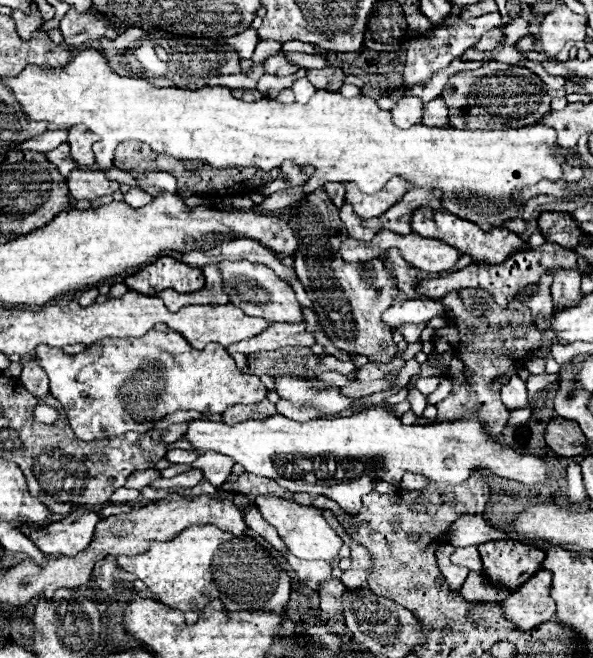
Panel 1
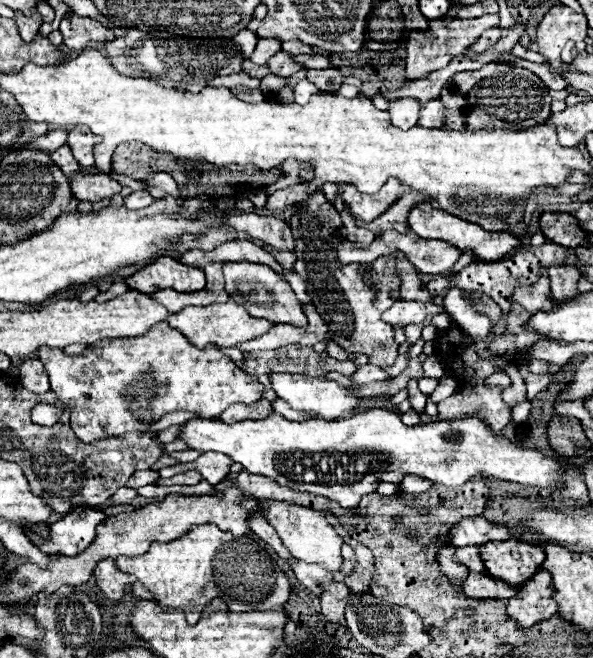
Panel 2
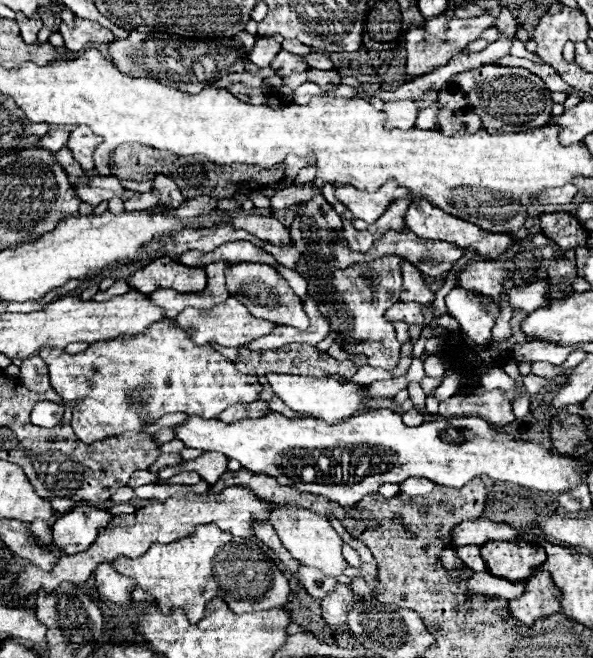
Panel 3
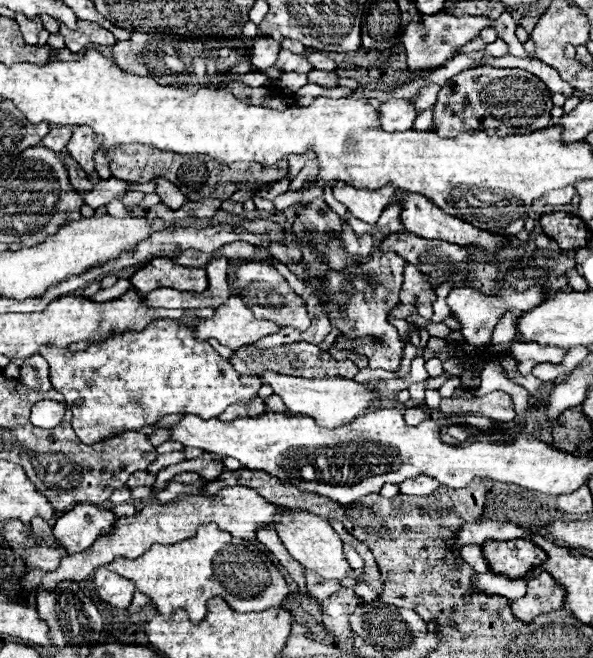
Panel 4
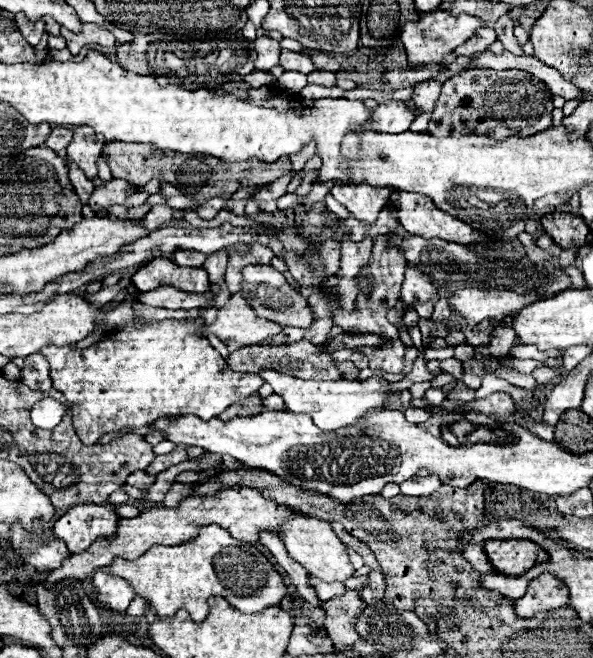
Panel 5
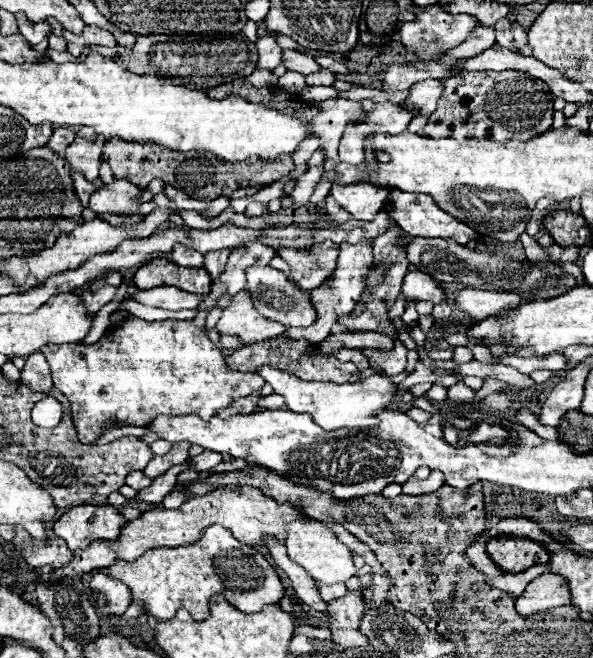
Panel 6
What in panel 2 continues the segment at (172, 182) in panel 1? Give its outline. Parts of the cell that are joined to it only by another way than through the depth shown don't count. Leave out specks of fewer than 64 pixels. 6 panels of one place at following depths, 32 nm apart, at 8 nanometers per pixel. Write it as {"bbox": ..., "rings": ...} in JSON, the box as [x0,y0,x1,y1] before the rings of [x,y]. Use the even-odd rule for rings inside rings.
{"bbox":[148,172,180,200],"rings":[[[158,172],[158,174],[152,174],[148,178],[148,192],[154,196],[154,198],[166,198],[166,196],[174,196],[180,200],[180,190],[174,182],[174,178],[166,172]]]}

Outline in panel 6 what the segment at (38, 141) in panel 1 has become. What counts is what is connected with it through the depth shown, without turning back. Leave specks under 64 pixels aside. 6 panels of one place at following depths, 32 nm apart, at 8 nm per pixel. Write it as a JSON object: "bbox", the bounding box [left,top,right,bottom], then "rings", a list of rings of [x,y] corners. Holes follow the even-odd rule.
{"bbox":[48,128,76,154],"rings":[[[54,128],[54,134],[48,140],[48,148],[54,150],[56,154],[64,154],[64,150],[74,142],[76,132],[72,132],[70,128]]]}

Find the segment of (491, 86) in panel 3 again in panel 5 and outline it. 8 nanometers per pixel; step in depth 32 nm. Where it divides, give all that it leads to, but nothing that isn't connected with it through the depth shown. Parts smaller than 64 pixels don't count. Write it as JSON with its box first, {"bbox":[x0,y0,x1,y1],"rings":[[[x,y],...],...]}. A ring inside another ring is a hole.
{"bbox":[426,70,552,136],"rings":[[[462,70],[442,84],[426,134],[454,136],[490,134],[498,124],[510,134],[528,136],[552,126],[552,92],[524,70]]]}

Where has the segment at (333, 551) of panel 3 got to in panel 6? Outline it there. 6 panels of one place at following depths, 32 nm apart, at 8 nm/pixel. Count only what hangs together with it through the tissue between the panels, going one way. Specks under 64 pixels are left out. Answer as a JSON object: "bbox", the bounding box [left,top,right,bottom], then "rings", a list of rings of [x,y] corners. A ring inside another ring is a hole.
{"bbox":[284,518,358,584],"rings":[[[306,518],[306,520],[290,522],[288,538],[284,544],[286,544],[290,560],[300,564],[320,584],[344,584],[348,578],[356,576],[358,572],[352,562],[352,552],[342,542],[338,542],[338,538],[334,536],[328,524],[322,524],[318,520]]]}

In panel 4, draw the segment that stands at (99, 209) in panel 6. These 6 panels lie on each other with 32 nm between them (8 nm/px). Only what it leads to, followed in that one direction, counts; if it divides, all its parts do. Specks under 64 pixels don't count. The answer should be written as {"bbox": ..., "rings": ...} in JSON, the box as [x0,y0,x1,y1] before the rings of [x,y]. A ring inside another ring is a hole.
{"bbox":[84,178,128,210],"rings":[[[118,178],[98,180],[94,182],[94,190],[84,194],[84,202],[96,210],[100,206],[108,206],[116,198],[122,200],[126,192],[128,192],[128,182],[124,180],[118,180]]]}

